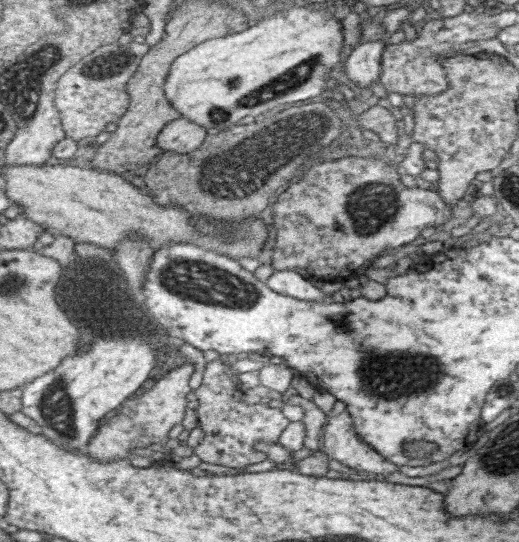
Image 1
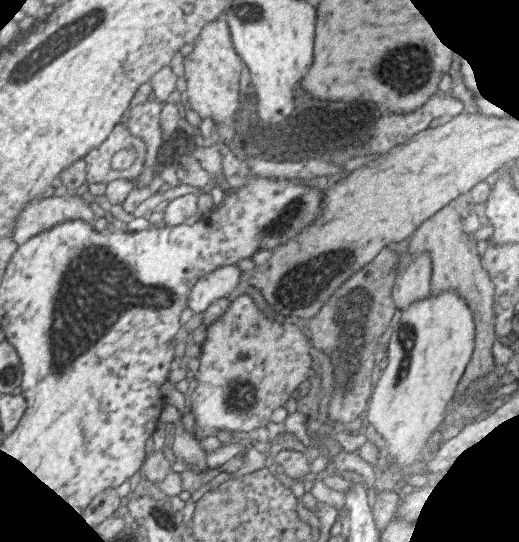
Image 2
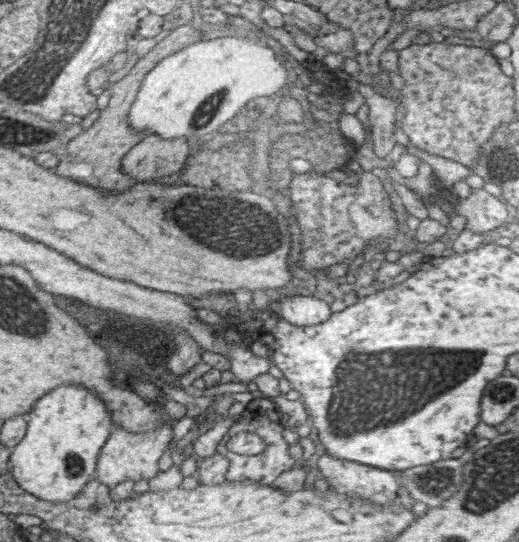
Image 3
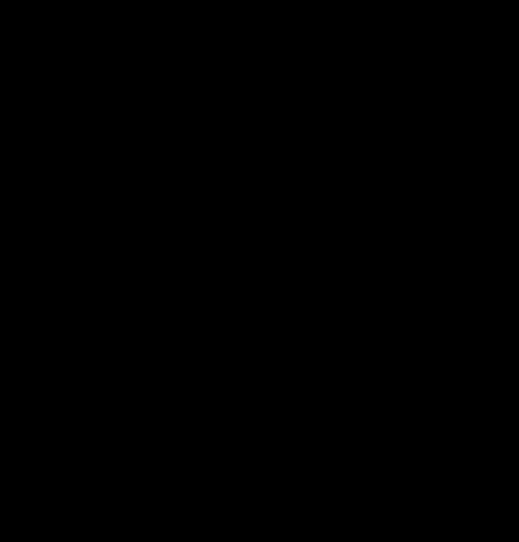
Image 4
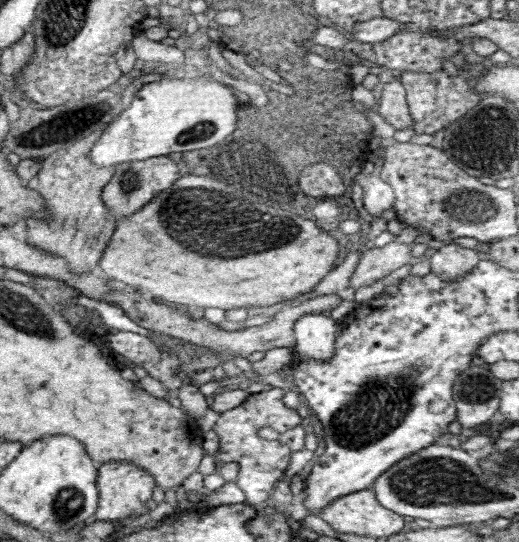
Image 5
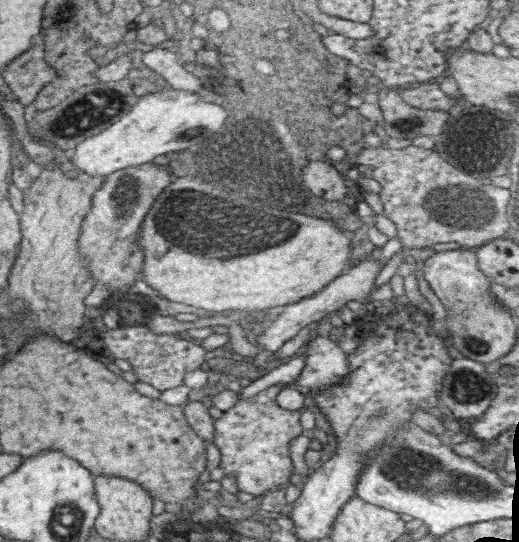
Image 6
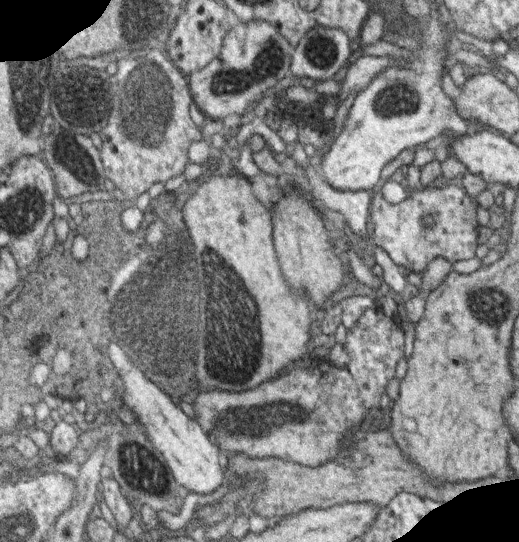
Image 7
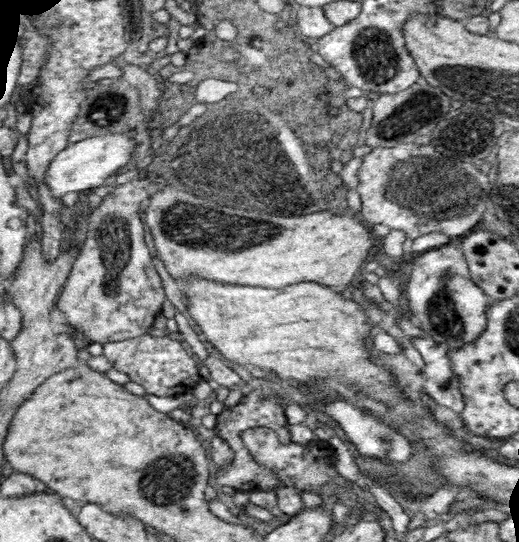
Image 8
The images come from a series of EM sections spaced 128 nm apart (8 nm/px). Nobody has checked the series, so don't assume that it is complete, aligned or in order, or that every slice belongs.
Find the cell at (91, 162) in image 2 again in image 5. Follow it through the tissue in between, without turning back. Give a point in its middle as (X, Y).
(261, 463)

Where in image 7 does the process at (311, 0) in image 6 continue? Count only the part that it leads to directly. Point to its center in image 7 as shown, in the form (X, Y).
(6, 277)

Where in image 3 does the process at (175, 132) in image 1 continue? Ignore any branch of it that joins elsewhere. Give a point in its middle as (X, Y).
(152, 158)

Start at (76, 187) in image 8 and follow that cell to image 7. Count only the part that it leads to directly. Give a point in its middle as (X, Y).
(193, 461)

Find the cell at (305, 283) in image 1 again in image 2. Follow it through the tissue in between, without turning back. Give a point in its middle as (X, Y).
(220, 283)

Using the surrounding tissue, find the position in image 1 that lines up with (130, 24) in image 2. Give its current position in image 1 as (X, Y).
(157, 530)

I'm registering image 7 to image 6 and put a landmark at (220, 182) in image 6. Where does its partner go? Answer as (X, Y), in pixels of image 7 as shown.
(184, 332)

